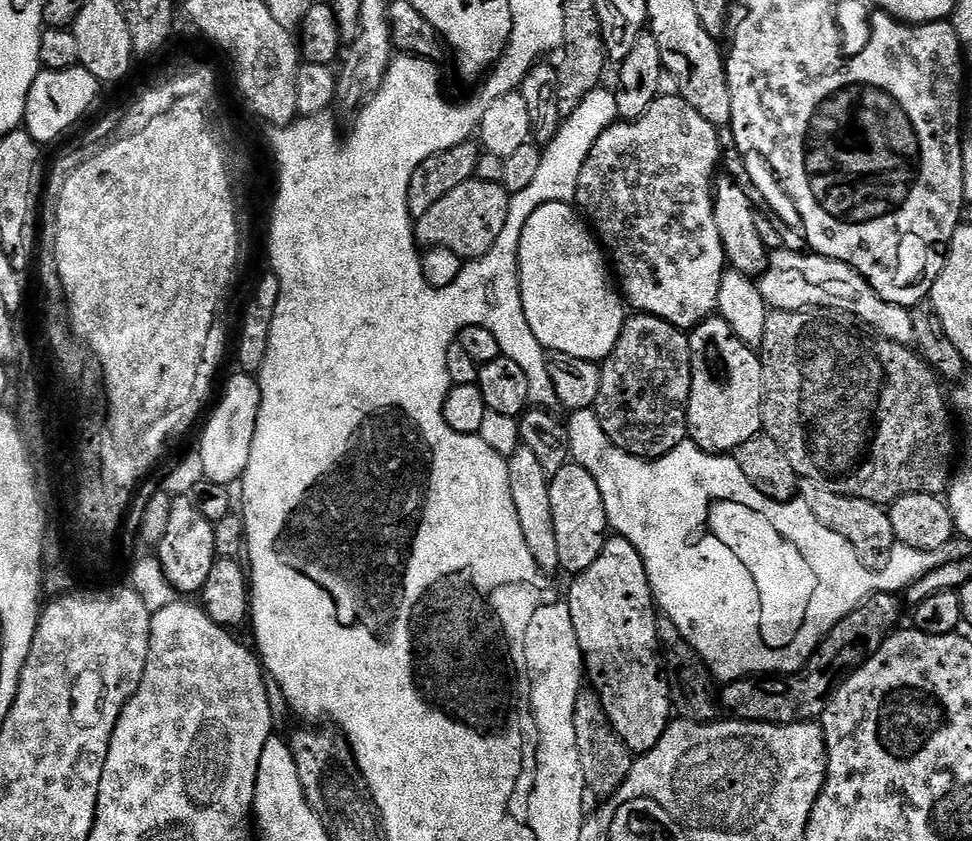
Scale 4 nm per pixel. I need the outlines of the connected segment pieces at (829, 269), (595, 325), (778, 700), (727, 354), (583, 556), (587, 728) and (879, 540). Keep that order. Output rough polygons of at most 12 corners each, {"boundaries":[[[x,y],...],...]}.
{"boundaries":[[[769,255],[758,287],[769,309],[845,312],[911,345],[909,309],[886,302],[846,262]],[[572,204],[530,214],[516,267],[541,347],[603,362],[626,304]],[[875,592],[795,674],[729,680],[734,720],[812,722],[897,631],[899,595]],[[713,314],[688,336],[687,439],[761,435],[762,362]],[[564,464],[548,489],[560,568],[585,572],[610,532],[602,490]],[[591,690],[574,702],[584,787],[607,798],[630,774],[620,741]],[[809,480],[798,496],[865,562],[896,543],[881,505]]]}

